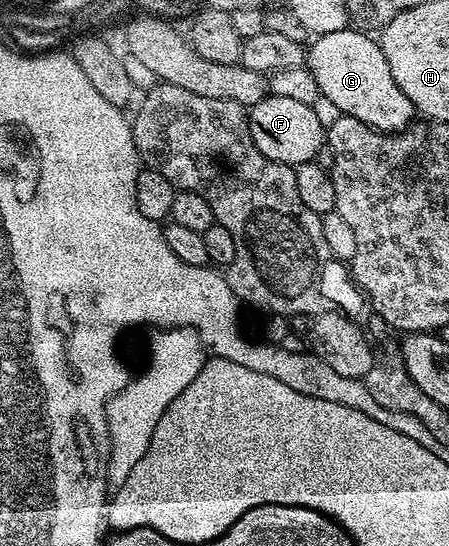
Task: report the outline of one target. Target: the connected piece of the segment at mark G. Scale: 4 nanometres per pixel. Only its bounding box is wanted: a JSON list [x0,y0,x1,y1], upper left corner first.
[306,28,416,132]

